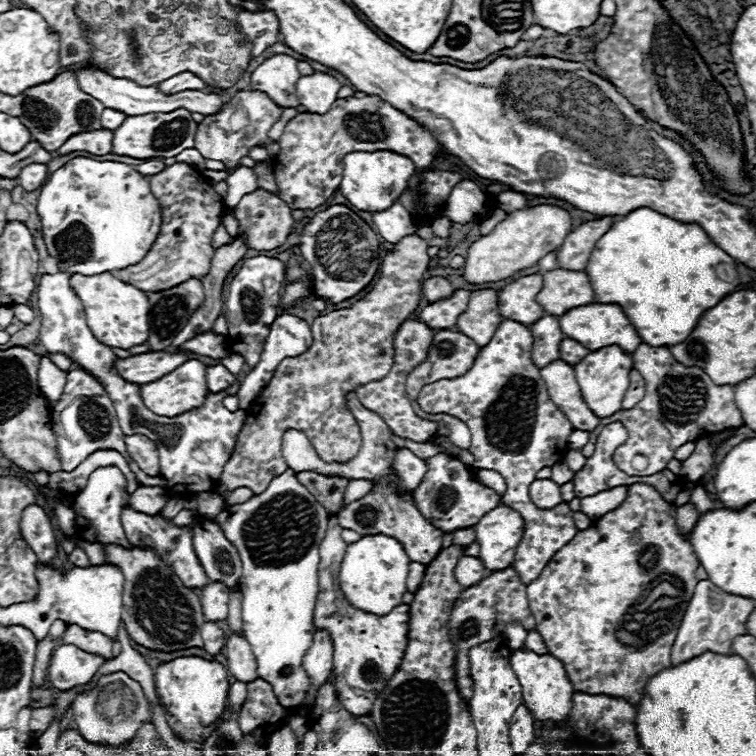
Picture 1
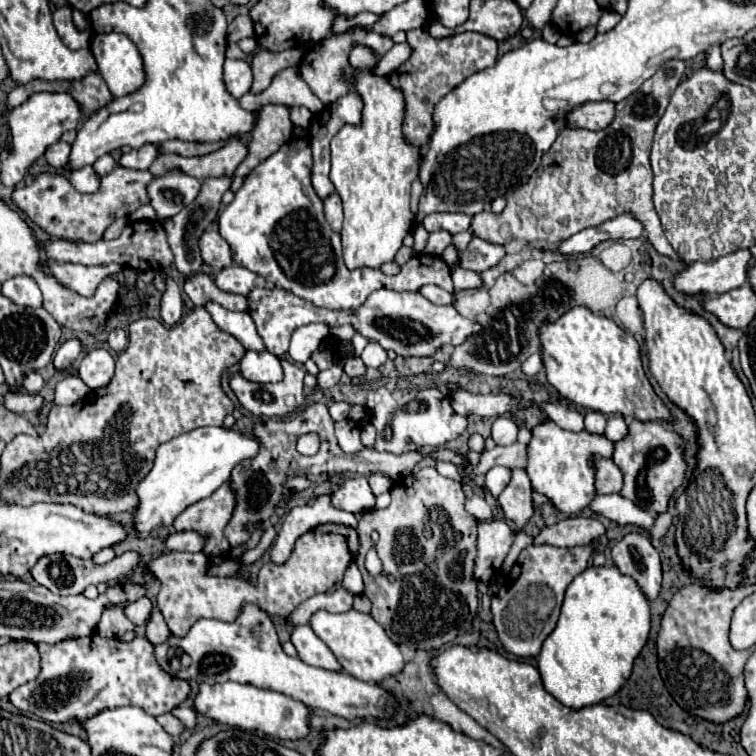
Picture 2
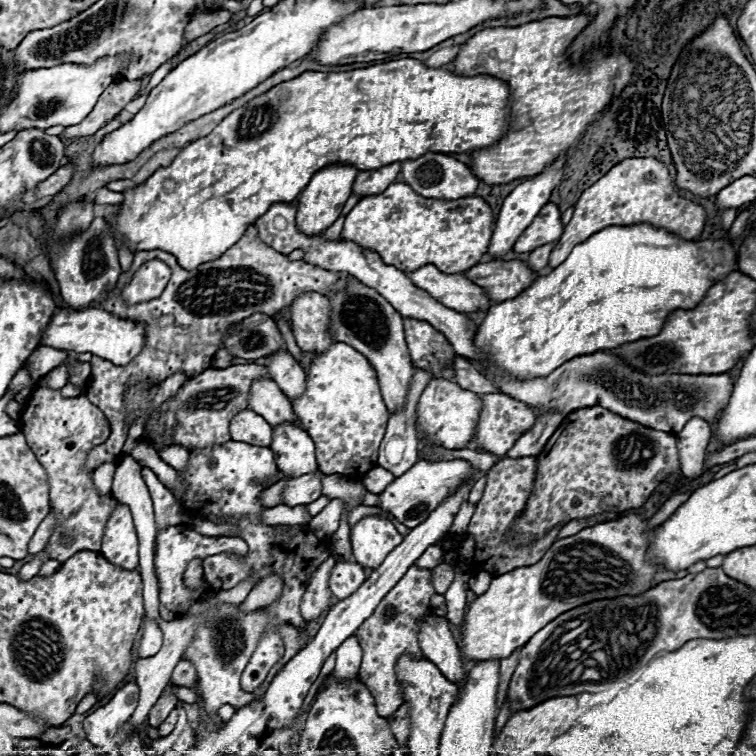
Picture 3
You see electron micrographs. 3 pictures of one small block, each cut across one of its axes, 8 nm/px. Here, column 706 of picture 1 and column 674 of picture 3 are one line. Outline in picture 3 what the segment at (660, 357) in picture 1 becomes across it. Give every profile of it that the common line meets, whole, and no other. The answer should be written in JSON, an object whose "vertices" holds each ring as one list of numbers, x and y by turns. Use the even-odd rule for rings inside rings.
{"vertices":[[594,352,588,356,576,356,556,368,550,376,518,382,512,378,496,380,498,388,532,406,550,406,560,408,564,414,570,414,578,408,586,406,602,406,618,416,628,420,636,420,640,424,648,424,648,428,656,428,662,432,678,434,690,418,704,418,714,424,718,412,724,410,728,398,732,394,732,378,728,374,700,374,700,376,644,376,620,364,616,356,606,352],[560,384,560,392,558,392]]}

